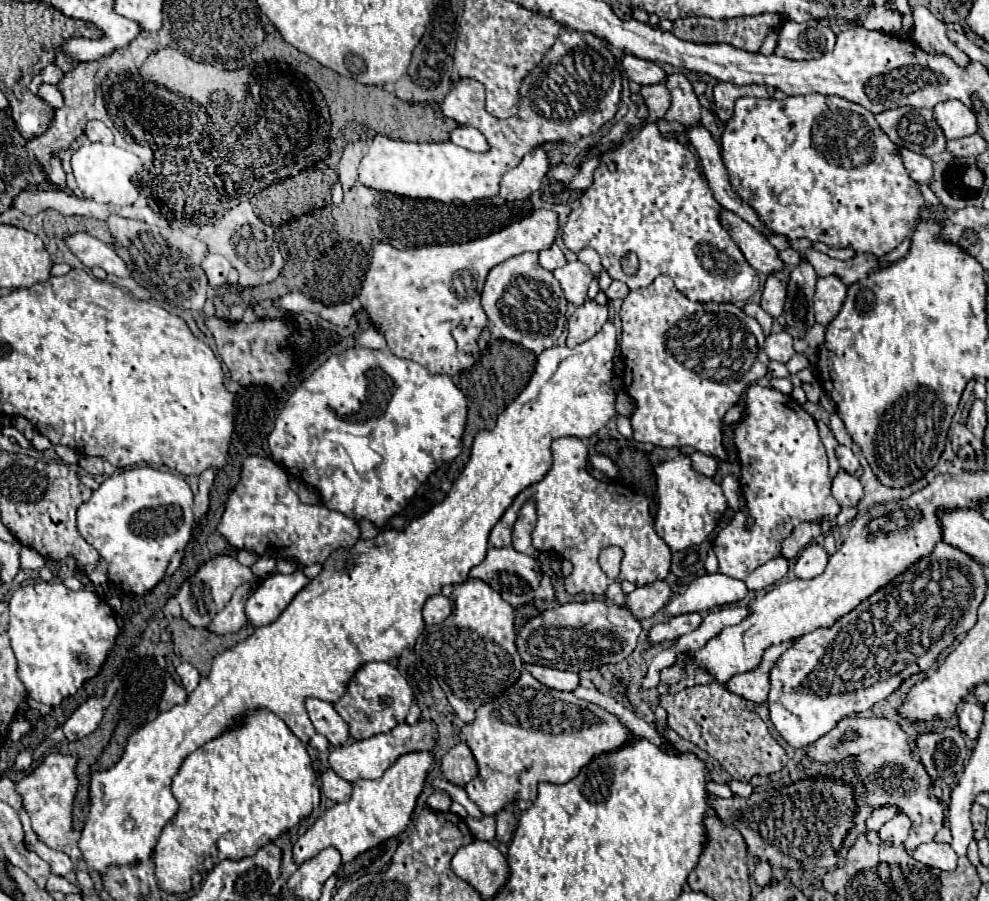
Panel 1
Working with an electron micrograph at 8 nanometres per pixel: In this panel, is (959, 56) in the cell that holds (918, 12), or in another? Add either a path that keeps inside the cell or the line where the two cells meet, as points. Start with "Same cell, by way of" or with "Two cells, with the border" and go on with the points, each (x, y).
Same cell, by way of (937, 43)

